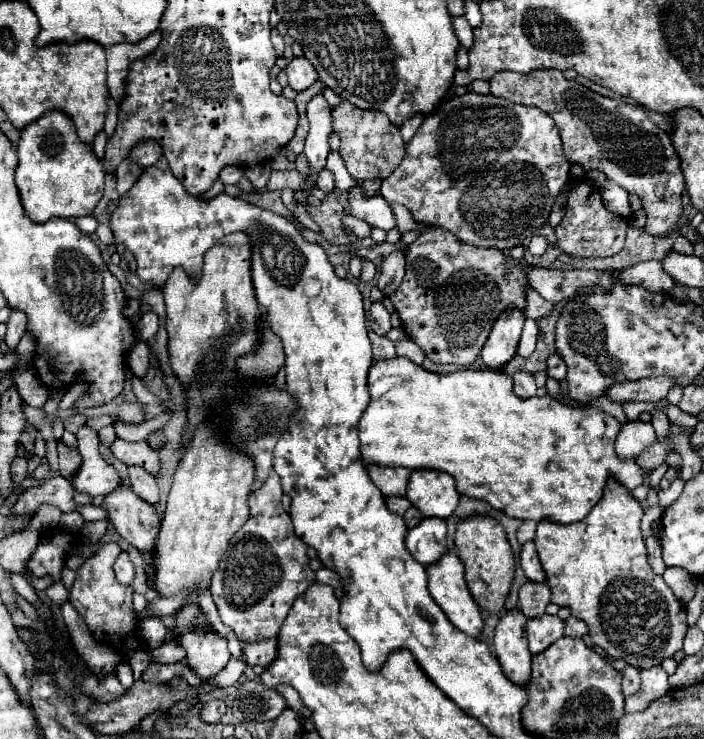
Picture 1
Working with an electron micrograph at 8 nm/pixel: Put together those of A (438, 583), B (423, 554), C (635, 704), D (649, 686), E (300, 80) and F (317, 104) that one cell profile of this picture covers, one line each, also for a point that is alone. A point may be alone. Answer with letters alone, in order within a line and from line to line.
A
B
C D
E
F

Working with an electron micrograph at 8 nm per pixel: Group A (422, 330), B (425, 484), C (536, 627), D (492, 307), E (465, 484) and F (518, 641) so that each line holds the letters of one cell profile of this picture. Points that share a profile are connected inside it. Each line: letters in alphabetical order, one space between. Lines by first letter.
A D
B
C
E
F

